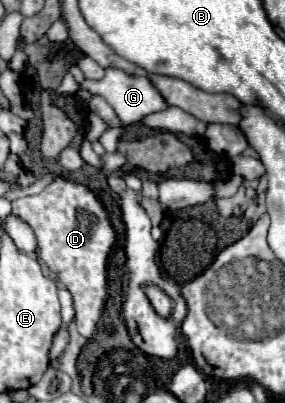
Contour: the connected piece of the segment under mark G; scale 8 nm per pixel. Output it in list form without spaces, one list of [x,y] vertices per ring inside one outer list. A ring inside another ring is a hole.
[[[107,68],[103,80],[99,80],[99,82],[95,82],[95,80],[87,82],[85,80],[83,88],[87,88],[91,94],[103,96],[111,104],[111,108],[115,110],[115,114],[117,114],[123,128],[141,122],[149,114],[155,114],[155,112],[161,112],[161,110],[169,108],[163,94],[153,86],[153,82],[147,76],[133,76],[133,74],[127,74],[119,68]]]

